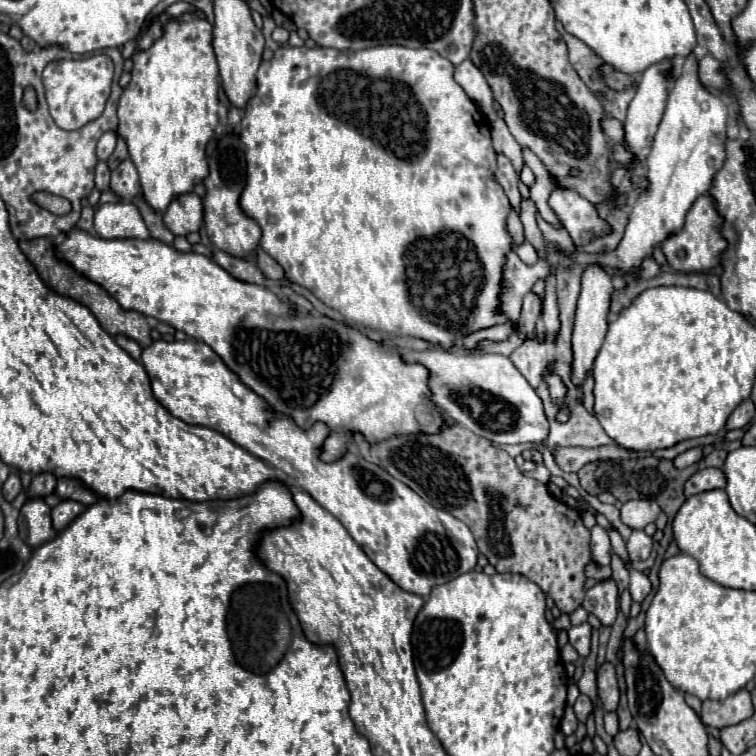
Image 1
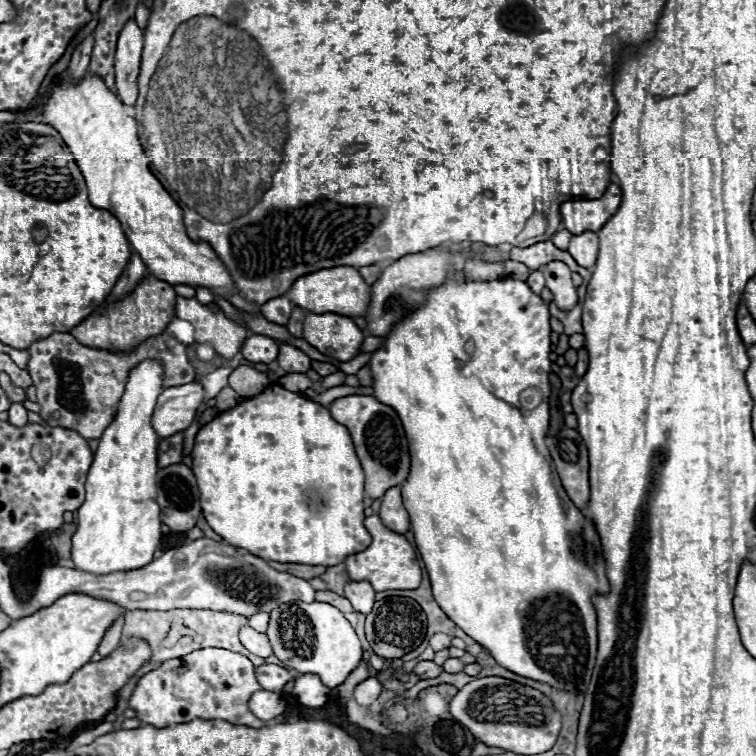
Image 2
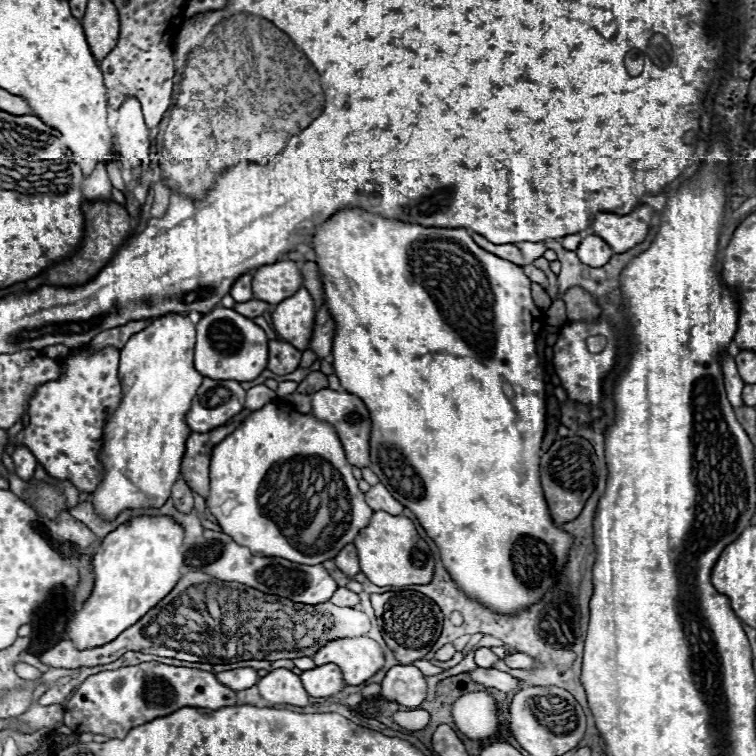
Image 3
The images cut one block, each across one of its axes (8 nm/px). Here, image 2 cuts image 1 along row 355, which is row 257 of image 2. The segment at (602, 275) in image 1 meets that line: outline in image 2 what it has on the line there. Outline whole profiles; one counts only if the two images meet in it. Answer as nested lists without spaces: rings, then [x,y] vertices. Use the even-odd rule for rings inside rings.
[[[584,232],[580,236],[572,236],[568,252],[574,256],[574,260],[584,266],[584,268],[592,268],[596,264],[598,258],[598,236],[596,232]]]

